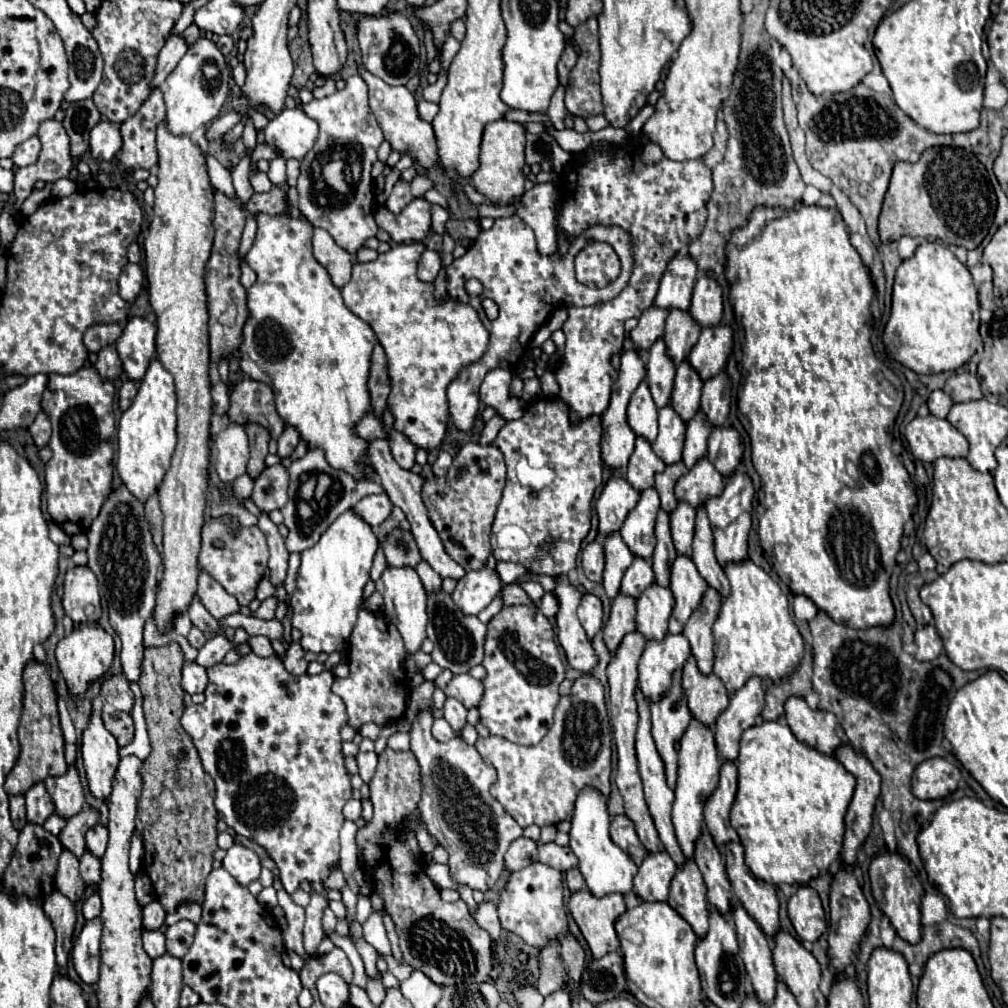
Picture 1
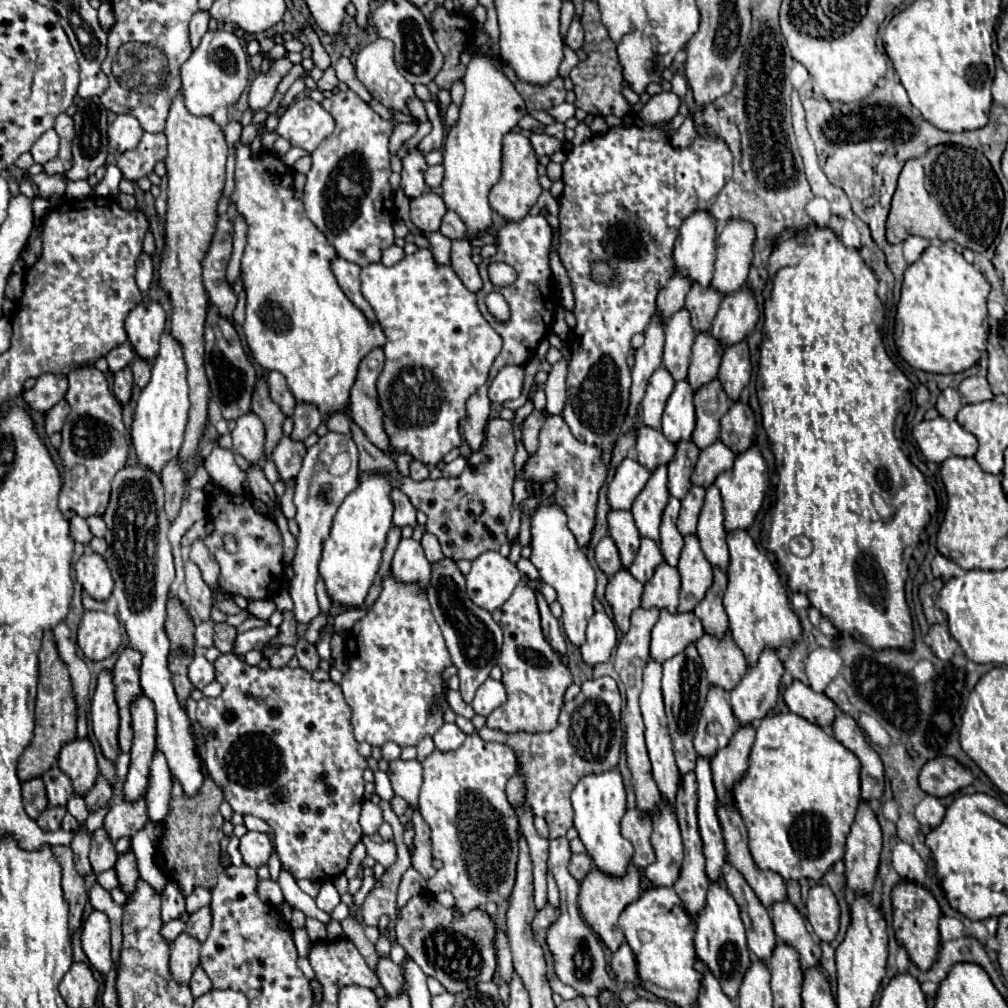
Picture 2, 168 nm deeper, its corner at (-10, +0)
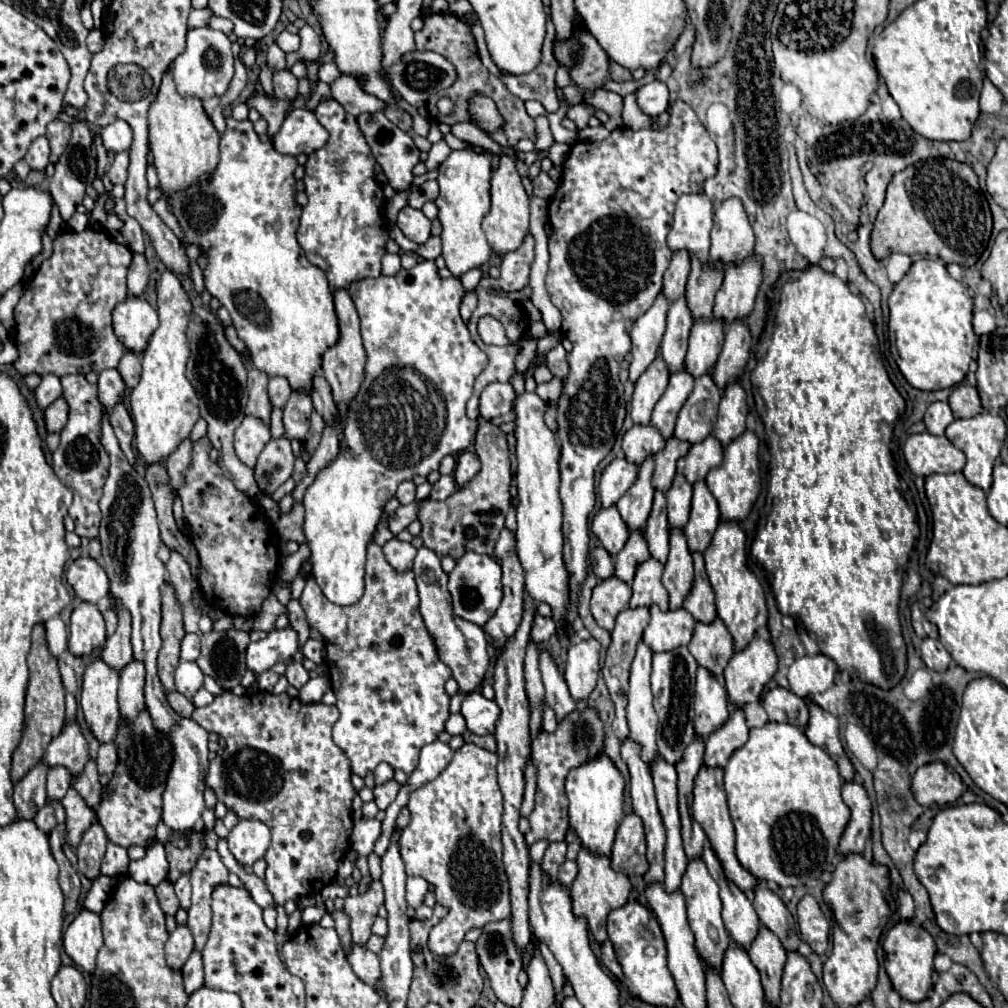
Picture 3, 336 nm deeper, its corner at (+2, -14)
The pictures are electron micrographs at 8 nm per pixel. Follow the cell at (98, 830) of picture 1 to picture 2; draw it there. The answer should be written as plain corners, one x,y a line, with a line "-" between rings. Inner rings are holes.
126,800
116,802
104,818
104,830
108,832
112,842
128,836
132,838
138,830
146,826
146,804
144,800
130,804

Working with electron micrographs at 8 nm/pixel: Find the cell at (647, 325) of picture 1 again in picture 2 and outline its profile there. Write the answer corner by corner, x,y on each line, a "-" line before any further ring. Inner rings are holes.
674,274
656,298
656,314
660,314
660,318
664,318
666,322
672,314
676,314
676,310
684,306
688,290
690,290
690,280
682,278
680,274

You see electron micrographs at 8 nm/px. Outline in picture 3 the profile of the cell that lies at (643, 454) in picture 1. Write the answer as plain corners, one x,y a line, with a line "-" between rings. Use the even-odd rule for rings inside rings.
634,424
622,438
622,450
626,454
626,460
640,464
646,456
656,454
660,448
664,448
664,438
652,424

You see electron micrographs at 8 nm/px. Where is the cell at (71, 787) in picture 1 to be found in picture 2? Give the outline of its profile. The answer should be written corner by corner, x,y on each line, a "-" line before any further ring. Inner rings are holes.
74,740
66,744
60,750
58,758
60,770
68,774
72,780
72,788
76,794
88,794
88,790
96,784
98,778
98,766
96,766
96,756
90,740

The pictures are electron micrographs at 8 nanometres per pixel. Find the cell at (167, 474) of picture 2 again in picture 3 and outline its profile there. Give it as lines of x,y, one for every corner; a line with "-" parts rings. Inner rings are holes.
182,440
176,448
176,452
172,452
172,456
168,456
166,460
166,468
170,474
170,484
174,490
178,490
184,484
184,474
188,470
192,458
192,440

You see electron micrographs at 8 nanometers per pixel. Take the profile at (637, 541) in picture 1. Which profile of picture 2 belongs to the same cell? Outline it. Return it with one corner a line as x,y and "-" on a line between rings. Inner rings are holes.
660,466
656,472
652,472
648,484
638,494
638,498
630,510
642,538
652,538
658,544
658,540
660,540
658,528
660,528
662,512
668,504
668,498
670,498
670,494
668,494
666,466

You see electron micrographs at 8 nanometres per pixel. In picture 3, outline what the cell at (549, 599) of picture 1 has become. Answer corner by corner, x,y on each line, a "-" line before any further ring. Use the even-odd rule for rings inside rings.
540,614
534,616
532,634
530,634
530,640
532,640
534,644
548,642
554,632
556,632
556,622
554,622
552,618
544,618
544,616
540,616

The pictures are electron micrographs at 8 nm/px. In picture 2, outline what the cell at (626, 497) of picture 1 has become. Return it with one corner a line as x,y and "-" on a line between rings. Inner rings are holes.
626,458
618,468
608,484
608,502
612,510
630,510
632,502
646,486
650,472
640,466
636,460

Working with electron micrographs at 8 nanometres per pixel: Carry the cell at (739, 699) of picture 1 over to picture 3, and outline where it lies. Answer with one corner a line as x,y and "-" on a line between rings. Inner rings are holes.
756,632
744,650
734,652
724,678
728,700
732,706
742,708
748,702
760,700
760,694
778,668
778,656
766,634

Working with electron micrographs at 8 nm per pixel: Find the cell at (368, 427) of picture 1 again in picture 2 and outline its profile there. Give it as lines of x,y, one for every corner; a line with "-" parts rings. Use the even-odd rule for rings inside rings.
330,414
326,420
328,430
340,434
352,434
352,418
346,414

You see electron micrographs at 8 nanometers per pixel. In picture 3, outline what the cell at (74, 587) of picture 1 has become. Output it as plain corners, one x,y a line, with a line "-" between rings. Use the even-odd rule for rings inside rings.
80,556
78,560
74,560
66,570
66,580
80,600
92,604
96,604
110,592
110,580
104,568
90,556

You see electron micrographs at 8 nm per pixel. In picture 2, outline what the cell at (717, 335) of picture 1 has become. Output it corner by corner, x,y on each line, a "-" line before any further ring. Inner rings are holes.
740,290
736,294
724,296
720,310
712,322
710,334
716,338
724,348
742,342
758,322
758,308
756,300
752,298
750,290

